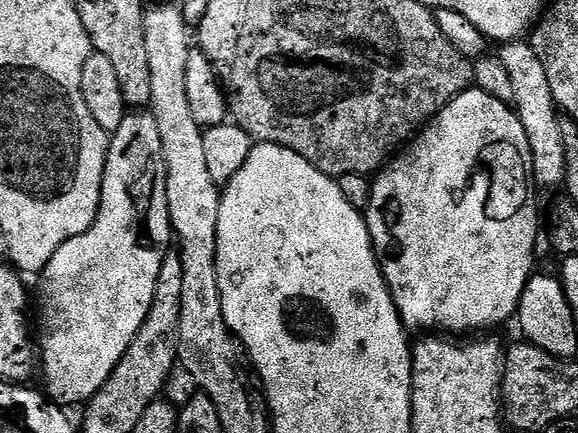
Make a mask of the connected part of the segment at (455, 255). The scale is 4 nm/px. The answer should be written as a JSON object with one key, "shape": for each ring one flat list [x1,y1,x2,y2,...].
{"shape":[[478,88,457,95,436,118,431,119,419,131,414,141,402,153,392,157,374,175,371,183,371,199,365,211,367,231,375,249,375,259,379,261,383,278,391,290,391,298,399,310,399,318,408,331,427,330,423,332,435,331,446,332,451,336,471,336,474,335,471,334,474,330,491,330,494,326,499,326,510,318,512,321,516,317,521,296,537,270,535,245,539,242,539,198,535,193,537,187,533,156,529,148,529,136,525,136,525,128,521,128,521,120,508,103,497,100]]}

